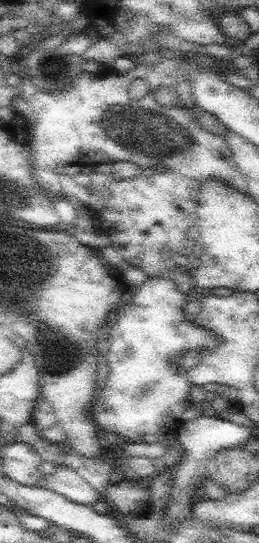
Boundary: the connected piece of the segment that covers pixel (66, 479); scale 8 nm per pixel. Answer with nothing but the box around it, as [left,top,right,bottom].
[44,466,102,505]

